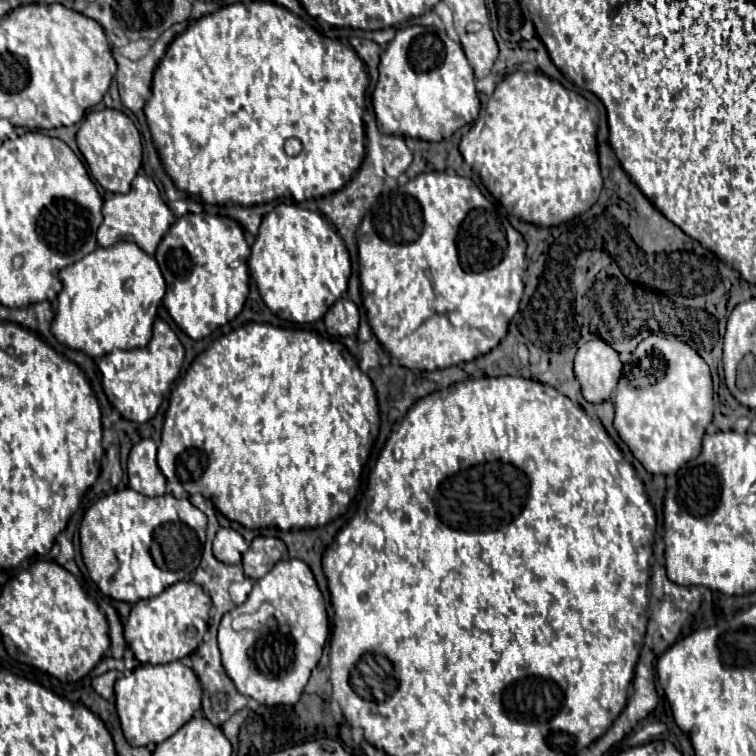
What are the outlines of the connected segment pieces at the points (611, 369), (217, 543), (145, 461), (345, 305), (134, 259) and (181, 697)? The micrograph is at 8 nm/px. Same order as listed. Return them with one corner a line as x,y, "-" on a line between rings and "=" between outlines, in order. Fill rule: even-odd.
591,340
577,350
575,378
581,384
581,394
591,404
611,398
621,370
619,354
603,340
=
221,528
213,540
215,558
227,564
241,564
241,556
247,548
249,543
233,528
=
141,440
131,448
127,460
129,486
147,496
165,494
165,476
157,466
157,444
153,440
=
341,298
335,302
335,306
331,306
323,320
329,336
351,336
359,328
359,310
349,298
=
117,242
109,248
99,246
79,262
63,268
59,272
59,280
63,282
63,290
59,294
59,306
51,330
61,344
73,350
81,350
93,358
101,356
101,344
107,352
111,348
133,350
147,346
147,342
151,340
151,326
157,316
157,308
165,294
165,280
153,256
145,254
133,242
=
169,662
169,664
141,664
133,672
129,672
115,682
115,704
117,714
121,720
123,734
131,746
147,746
147,744
161,744
169,736
173,736
183,724
187,724
193,714
201,708
201,684
191,668
187,668
181,662

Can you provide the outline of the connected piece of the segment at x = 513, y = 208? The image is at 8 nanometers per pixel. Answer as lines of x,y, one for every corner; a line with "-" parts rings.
517,70
497,84
489,102
481,108
478,119
461,138
459,150
465,162
471,164
473,172
481,176
481,182
491,196
499,200
509,214
535,226
559,226
561,222
587,212
601,194
603,178
599,172
595,142
597,120
597,108
581,94
567,90
543,72

